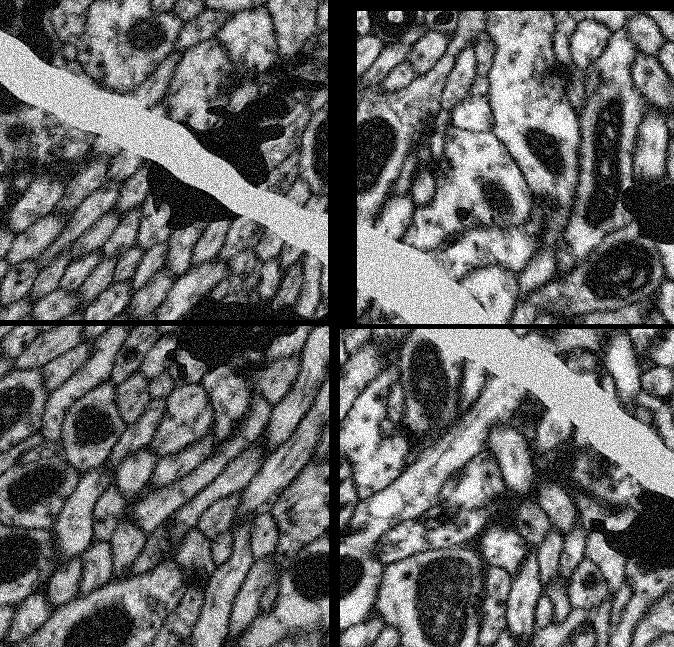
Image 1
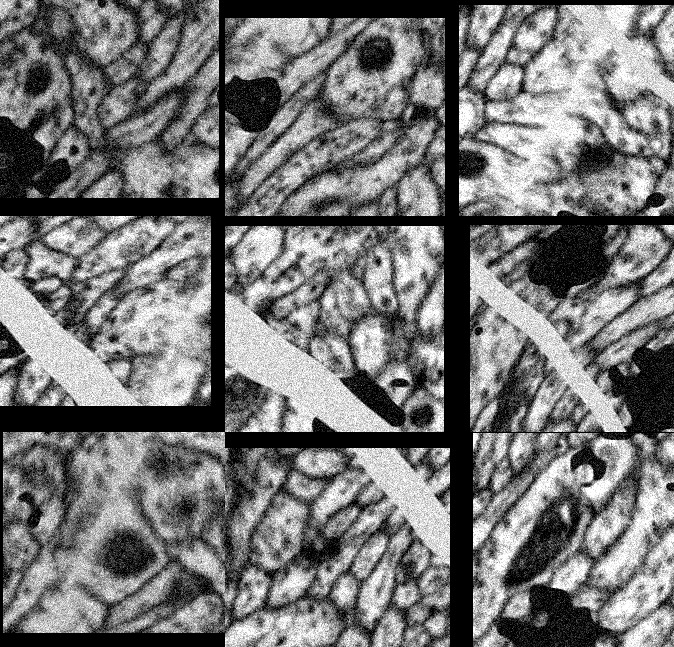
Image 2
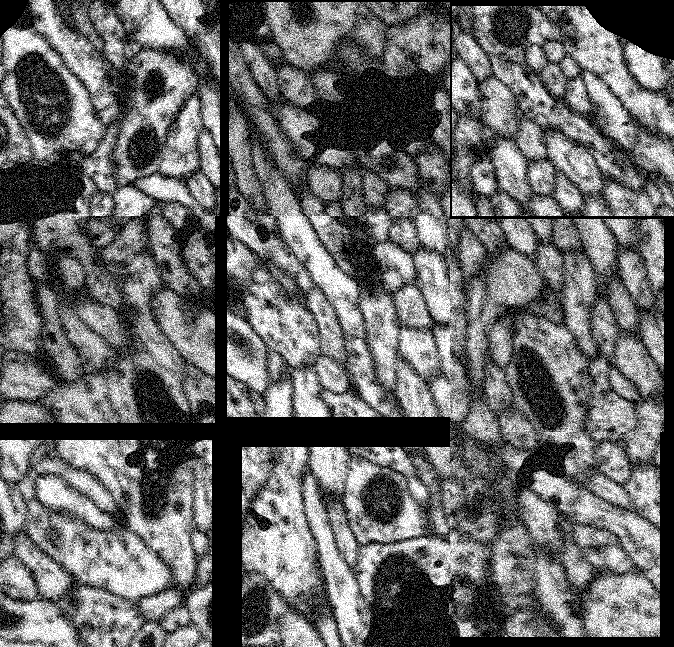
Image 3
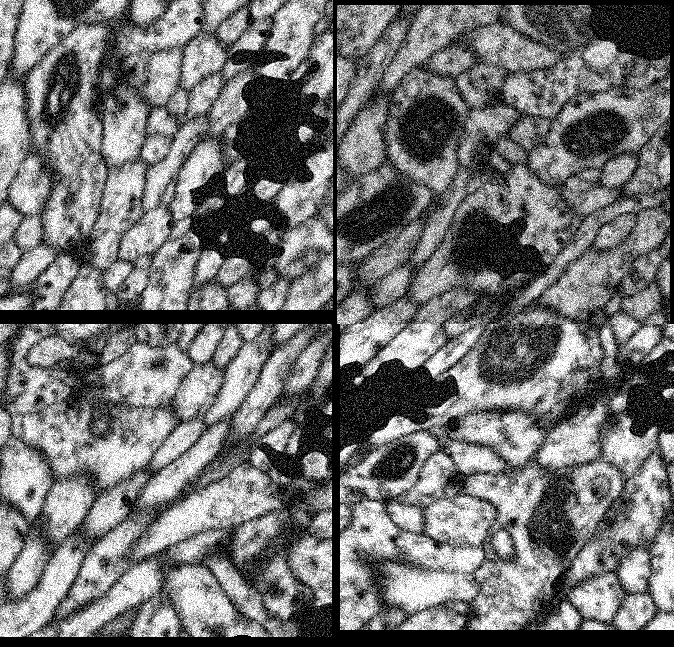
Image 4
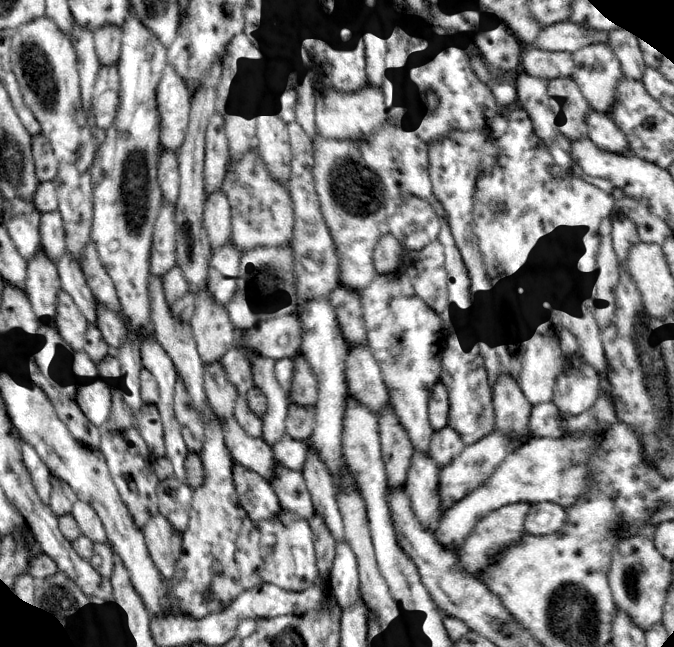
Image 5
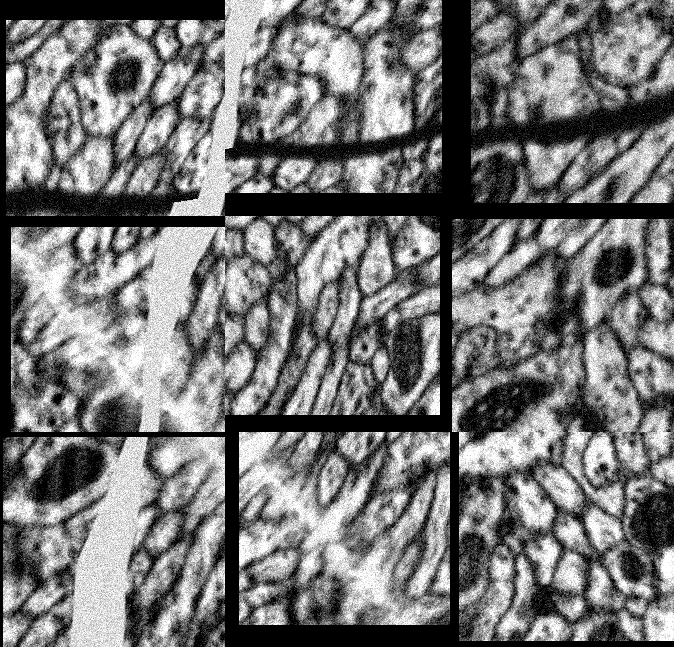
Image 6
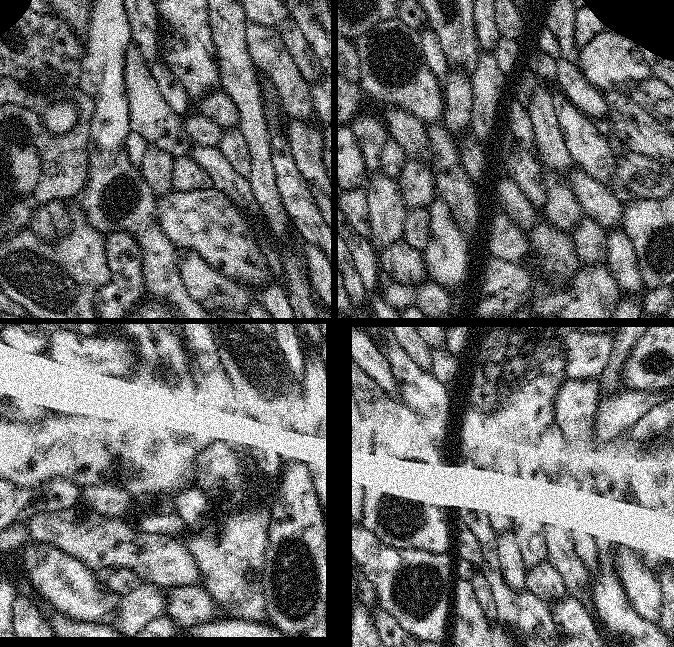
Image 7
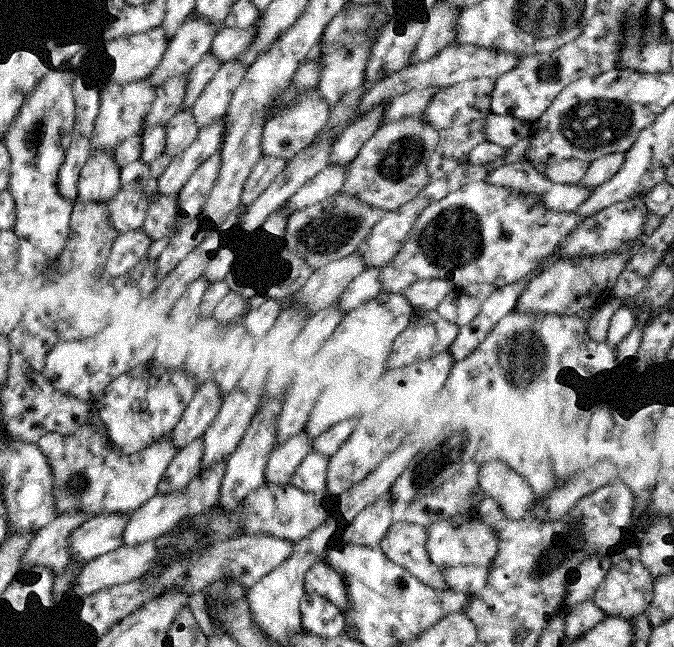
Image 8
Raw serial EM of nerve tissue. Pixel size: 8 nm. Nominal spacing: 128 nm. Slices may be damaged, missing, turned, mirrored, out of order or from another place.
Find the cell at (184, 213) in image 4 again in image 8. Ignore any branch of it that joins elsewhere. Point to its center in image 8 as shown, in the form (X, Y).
(160, 218)

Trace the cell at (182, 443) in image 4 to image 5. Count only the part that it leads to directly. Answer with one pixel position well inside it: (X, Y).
(345, 575)

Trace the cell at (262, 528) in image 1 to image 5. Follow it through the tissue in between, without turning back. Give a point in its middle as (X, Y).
(446, 446)

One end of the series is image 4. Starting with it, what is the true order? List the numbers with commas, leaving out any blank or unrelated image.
4, 8, 5, 2, 3, 6, 7, 1

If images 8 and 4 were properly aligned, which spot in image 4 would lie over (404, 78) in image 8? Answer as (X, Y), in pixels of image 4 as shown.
(412, 48)

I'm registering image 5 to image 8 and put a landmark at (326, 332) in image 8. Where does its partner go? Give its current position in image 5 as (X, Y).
(366, 336)

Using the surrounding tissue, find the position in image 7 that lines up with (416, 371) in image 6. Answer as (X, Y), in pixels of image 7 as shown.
(224, 335)

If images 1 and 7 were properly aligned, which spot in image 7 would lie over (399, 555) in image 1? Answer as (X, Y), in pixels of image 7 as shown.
(103, 261)

